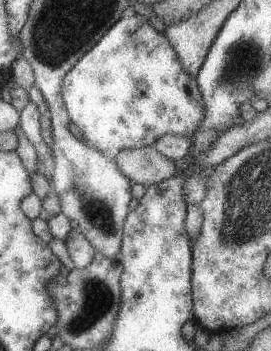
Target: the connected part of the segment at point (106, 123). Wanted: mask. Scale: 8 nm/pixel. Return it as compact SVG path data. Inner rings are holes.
M143 16L120 19L81 56L61 80L60 98L77 137L91 149L113 159L121 150L152 147L155 140L171 134L192 139L204 118L204 101L193 75L186 74L167 38L151 28Z

